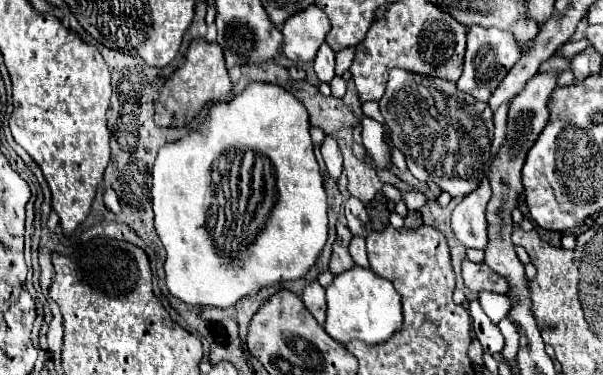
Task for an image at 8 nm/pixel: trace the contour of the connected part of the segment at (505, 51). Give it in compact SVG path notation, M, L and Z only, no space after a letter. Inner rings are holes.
M469 27L469 31L467 31L467 51L465 51L465 69L463 69L461 79L457 81L459 83L457 89L473 95L479 101L487 101L519 57L521 57L519 45L513 39L513 35L509 35L505 31L497 31L497 29Z

